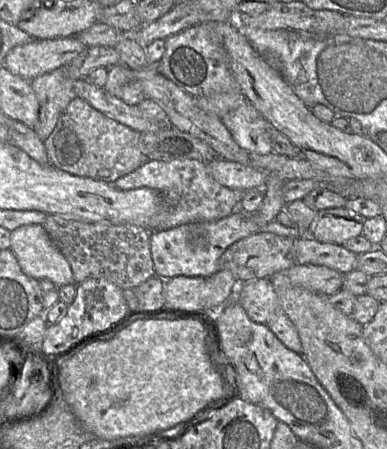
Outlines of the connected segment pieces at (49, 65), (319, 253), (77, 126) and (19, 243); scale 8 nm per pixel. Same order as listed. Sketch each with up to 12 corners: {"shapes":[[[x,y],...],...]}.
{"shapes":[[[76,36],[33,39],[2,66],[28,81],[67,65],[87,46]],[[310,236],[294,239],[298,264],[342,274],[357,269],[358,255]],[[75,97],[44,145],[54,167],[114,183],[139,132]],[[43,225],[11,232],[26,275],[56,287],[74,283],[69,262]]]}

